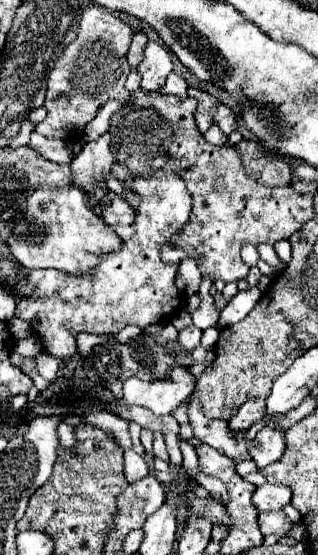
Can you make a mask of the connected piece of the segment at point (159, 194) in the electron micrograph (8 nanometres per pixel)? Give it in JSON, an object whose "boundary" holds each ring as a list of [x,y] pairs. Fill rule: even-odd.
{"boundary":[[[156,170],[156,172],[154,172],[152,176],[148,176],[148,178],[142,178],[142,176],[130,176],[130,178],[126,178],[122,184],[124,184],[128,190],[132,190],[132,192],[140,198],[140,204],[138,204],[138,208],[136,208],[136,212],[134,212],[136,218],[134,218],[134,224],[132,224],[134,230],[136,230],[134,236],[132,236],[130,240],[124,240],[120,250],[100,254],[98,266],[92,268],[90,274],[70,276],[70,274],[64,274],[64,272],[51,268],[30,272],[30,282],[36,286],[36,288],[34,288],[34,296],[32,296],[30,300],[20,300],[18,306],[16,306],[16,316],[32,324],[36,336],[38,336],[38,338],[42,340],[42,344],[44,344],[44,350],[46,350],[48,354],[56,356],[56,358],[66,360],[66,358],[72,358],[72,356],[74,356],[74,332],[90,332],[90,334],[100,334],[100,336],[102,336],[102,334],[114,334],[114,332],[118,332],[120,328],[124,328],[126,324],[136,324],[136,326],[140,326],[140,328],[148,328],[148,326],[152,326],[152,324],[158,324],[158,322],[162,322],[162,320],[170,320],[170,318],[178,316],[178,314],[182,312],[182,308],[186,306],[186,296],[176,288],[176,272],[178,272],[178,266],[176,266],[176,264],[166,264],[166,262],[162,262],[162,258],[160,258],[160,250],[164,248],[164,244],[168,244],[168,242],[170,242],[170,240],[184,228],[184,224],[186,224],[188,218],[190,218],[192,198],[190,198],[190,194],[186,192],[186,184],[184,184],[184,180],[180,180],[174,172],[168,172],[168,170]]]}

